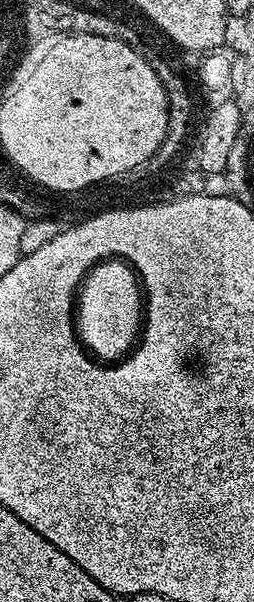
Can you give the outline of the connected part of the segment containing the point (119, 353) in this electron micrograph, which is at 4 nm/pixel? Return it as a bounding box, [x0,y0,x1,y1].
[69,258,151,369]

